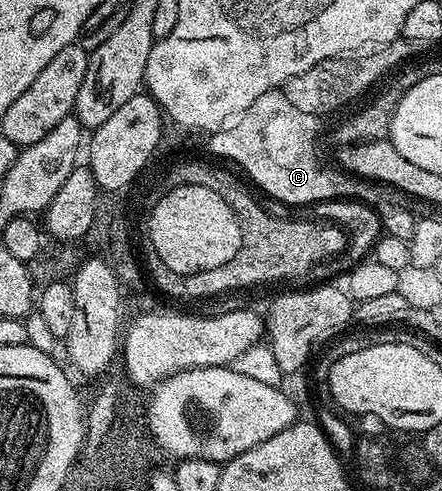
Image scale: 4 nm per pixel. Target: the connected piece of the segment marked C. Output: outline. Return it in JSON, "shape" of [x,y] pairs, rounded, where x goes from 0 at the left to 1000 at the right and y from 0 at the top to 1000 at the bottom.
{"shape":[[[643,181],[606,183],[595,187],[595,196],[586,196],[586,204],[577,204],[577,212],[568,212],[568,220],[536,234],[498,265],[480,267],[471,275],[473,297],[495,320],[520,322],[529,330],[525,332],[529,340],[548,338],[602,387],[609,403],[627,403],[645,413],[647,422],[690,420],[697,411],[715,415],[762,407],[783,397],[776,393],[790,379],[776,367],[774,352],[751,354],[749,348],[735,346],[724,318],[717,316],[717,248],[722,248],[719,234],[697,232],[667,220],[667,212],[649,204]]]}

